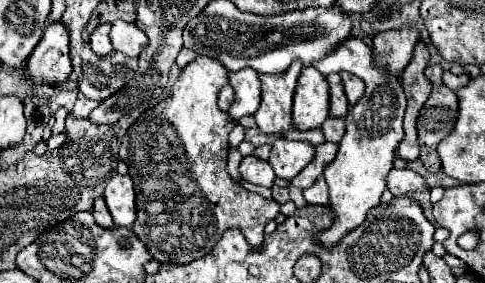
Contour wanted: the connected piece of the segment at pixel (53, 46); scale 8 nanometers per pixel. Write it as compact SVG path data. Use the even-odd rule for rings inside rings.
M57 21L49 23L43 33L43 43L35 47L27 61L27 75L41 85L61 85L71 73L69 59L69 33L67 27Z

